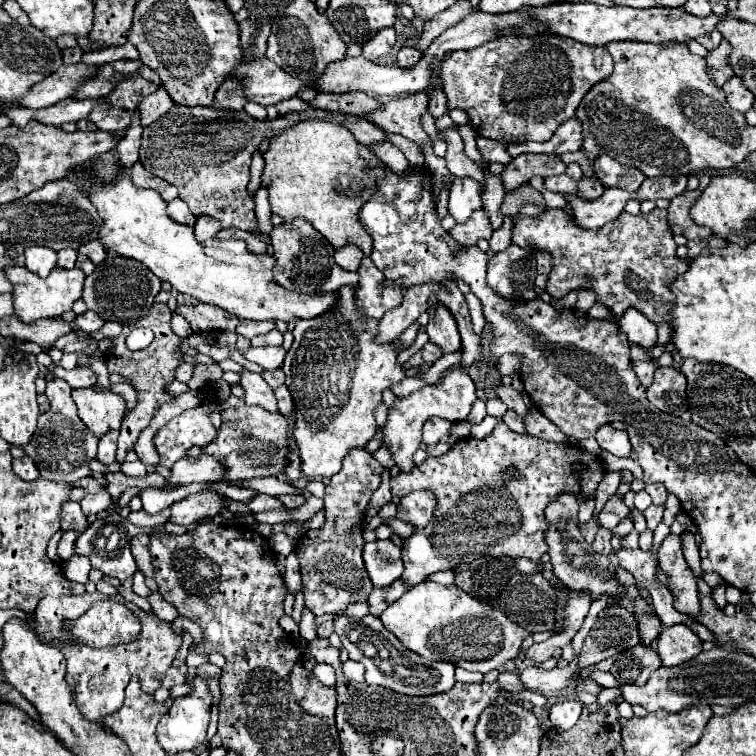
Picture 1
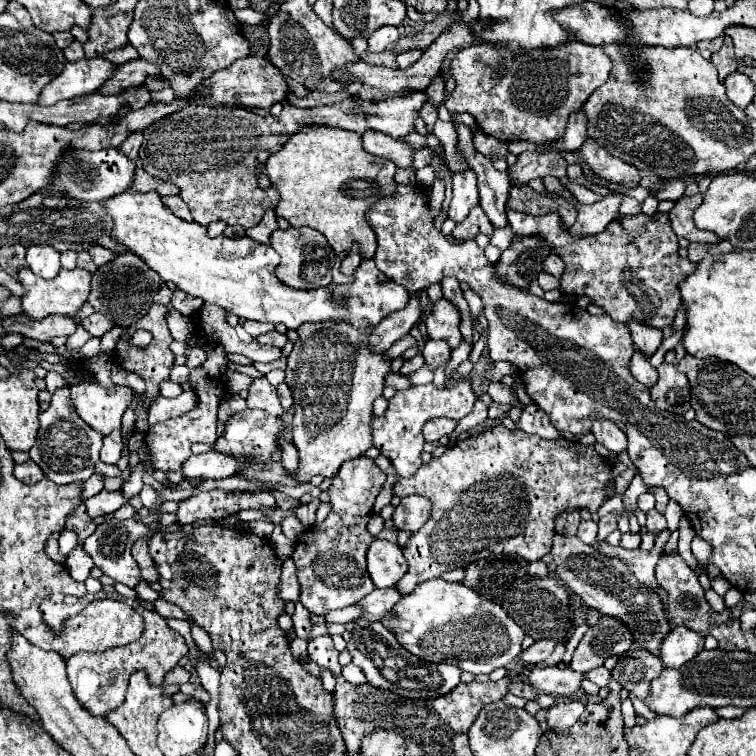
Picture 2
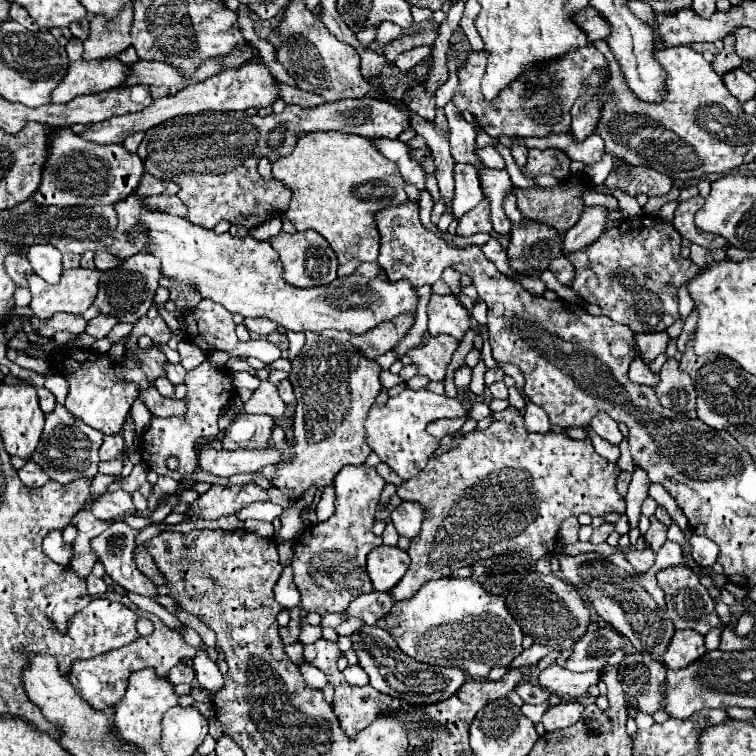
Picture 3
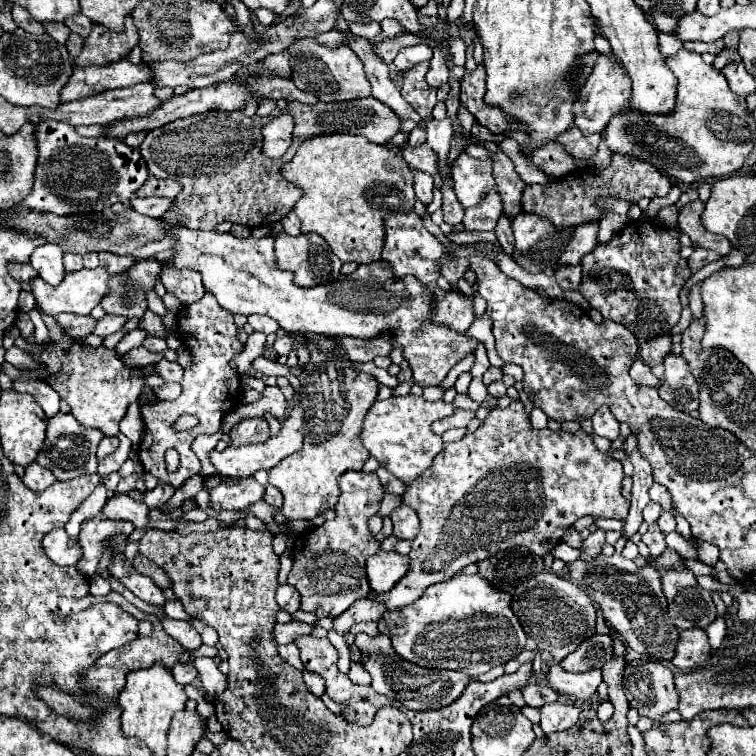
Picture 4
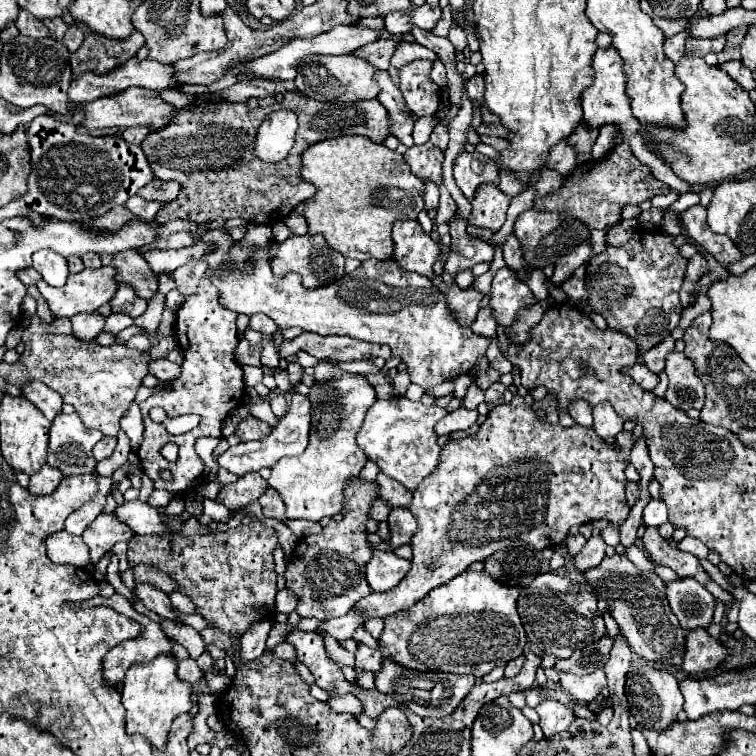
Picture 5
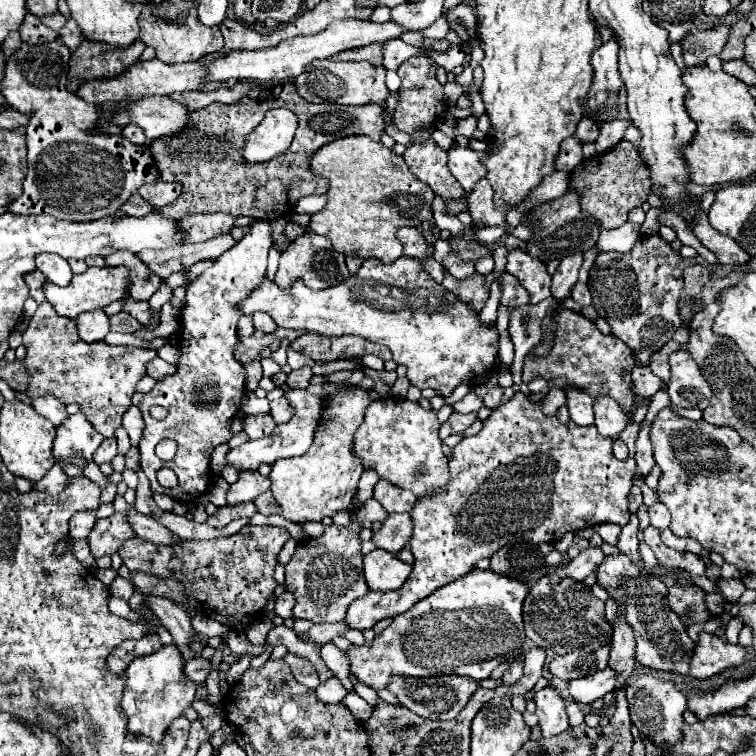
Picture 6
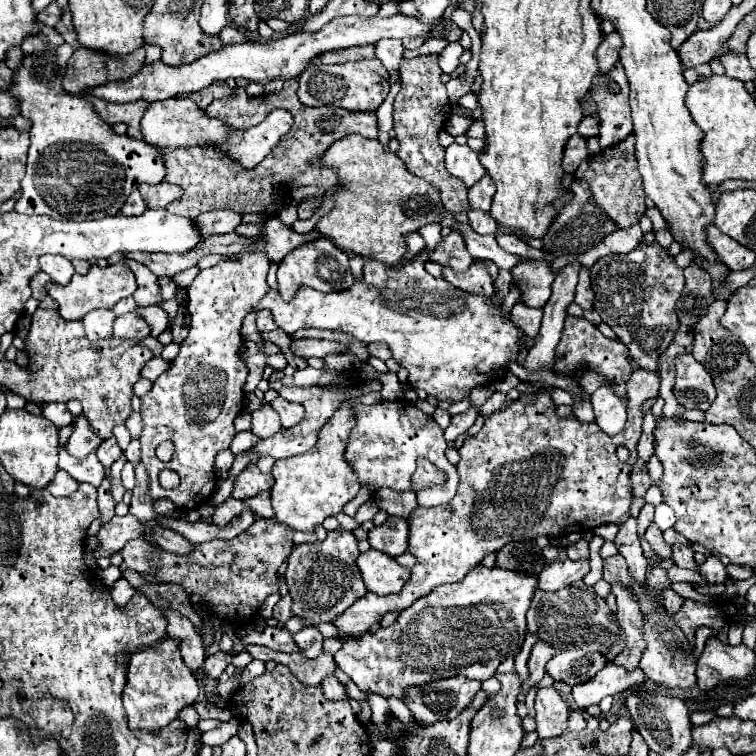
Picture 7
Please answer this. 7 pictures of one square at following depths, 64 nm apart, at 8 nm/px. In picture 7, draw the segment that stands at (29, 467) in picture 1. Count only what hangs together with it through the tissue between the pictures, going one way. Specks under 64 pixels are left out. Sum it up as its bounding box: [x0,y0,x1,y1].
[46,470,78,496]

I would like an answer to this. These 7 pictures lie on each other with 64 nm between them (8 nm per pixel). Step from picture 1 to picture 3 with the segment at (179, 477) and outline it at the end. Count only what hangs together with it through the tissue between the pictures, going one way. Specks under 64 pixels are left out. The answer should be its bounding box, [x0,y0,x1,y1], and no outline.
[196,446,280,478]

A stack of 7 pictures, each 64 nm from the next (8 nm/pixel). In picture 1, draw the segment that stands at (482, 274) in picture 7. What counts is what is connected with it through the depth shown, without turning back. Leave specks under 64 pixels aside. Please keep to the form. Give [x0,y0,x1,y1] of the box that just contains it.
[426,304,460,354]

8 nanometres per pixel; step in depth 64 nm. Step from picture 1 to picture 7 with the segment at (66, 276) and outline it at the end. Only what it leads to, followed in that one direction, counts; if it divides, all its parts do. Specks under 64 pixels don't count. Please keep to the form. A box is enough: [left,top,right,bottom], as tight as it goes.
[46,264,136,320]

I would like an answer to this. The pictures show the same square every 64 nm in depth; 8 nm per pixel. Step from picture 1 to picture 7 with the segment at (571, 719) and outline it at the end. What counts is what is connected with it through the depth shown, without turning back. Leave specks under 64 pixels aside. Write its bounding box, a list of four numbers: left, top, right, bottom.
[536,688,568,738]

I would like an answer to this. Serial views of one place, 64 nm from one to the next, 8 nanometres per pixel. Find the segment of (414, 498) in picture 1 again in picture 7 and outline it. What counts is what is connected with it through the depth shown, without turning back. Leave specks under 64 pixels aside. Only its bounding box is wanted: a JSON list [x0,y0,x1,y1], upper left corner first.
[368,516,410,556]

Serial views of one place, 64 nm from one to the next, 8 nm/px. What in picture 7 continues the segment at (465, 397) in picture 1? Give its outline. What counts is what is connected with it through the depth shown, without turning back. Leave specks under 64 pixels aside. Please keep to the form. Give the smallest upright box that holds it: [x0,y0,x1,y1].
[346,400,456,506]

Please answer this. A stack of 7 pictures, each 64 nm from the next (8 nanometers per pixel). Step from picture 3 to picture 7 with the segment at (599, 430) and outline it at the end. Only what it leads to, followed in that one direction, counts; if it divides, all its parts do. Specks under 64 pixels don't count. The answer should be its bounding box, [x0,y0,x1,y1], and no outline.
[590,388,626,436]

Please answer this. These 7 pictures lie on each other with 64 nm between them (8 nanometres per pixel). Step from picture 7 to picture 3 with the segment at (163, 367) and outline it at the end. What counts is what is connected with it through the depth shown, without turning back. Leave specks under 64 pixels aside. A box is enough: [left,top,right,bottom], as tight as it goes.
[166,364,186,384]

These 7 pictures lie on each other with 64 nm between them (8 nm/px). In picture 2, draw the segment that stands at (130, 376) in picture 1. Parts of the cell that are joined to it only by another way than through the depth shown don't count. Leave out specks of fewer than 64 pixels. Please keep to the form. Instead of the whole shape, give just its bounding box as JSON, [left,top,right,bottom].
[116,304,174,410]

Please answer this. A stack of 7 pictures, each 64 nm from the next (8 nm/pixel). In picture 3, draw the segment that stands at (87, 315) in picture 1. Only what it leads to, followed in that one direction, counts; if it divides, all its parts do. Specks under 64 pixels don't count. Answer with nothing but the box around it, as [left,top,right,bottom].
[86,314,116,338]

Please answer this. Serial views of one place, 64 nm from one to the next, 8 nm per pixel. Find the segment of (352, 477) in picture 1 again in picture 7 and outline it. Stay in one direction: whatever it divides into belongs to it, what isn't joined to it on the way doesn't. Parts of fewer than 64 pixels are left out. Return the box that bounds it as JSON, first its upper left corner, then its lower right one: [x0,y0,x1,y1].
[286,528,368,624]

